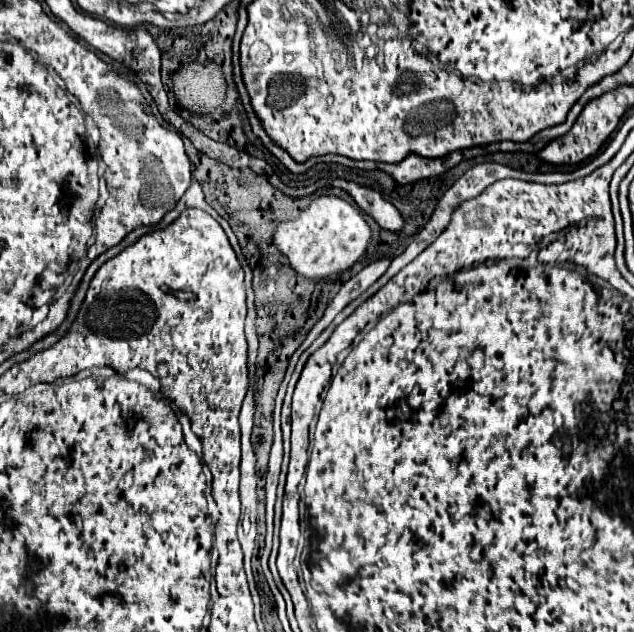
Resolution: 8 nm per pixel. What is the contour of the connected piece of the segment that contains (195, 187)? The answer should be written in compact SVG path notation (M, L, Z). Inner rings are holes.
M192 181L192 185L190 185L190 189L184 193L184 197L180 199L186 207L196 207L196 209L204 209L206 213L210 213L212 211L212 207L204 201L202 203L202 189L200 189L200 185L196 183L196 181Z

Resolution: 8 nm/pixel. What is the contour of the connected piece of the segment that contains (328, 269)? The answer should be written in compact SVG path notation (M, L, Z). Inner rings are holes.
M320 195L294 221L276 225L274 243L288 257L292 269L304 277L328 277L350 269L370 243L370 227L348 201L332 195Z

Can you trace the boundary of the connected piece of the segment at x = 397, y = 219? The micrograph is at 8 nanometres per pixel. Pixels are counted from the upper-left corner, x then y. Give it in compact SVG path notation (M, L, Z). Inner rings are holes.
M338 181L338 187L346 189L352 199L358 203L358 207L370 215L382 229L388 229L388 231L398 231L402 225L404 225L404 219L400 215L400 211L388 203L376 189L366 189L366 187L360 187L358 183L352 183L352 181Z

